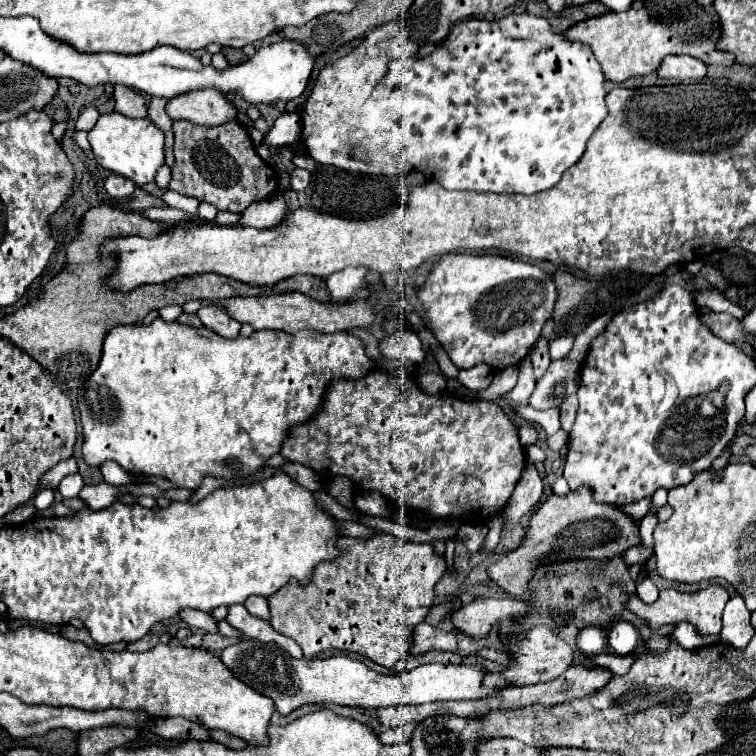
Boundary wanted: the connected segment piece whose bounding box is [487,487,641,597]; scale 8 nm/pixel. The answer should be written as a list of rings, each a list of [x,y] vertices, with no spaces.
[[[581,487],[577,491],[569,491],[565,497],[557,497],[557,495],[547,497],[547,501],[531,517],[521,545],[501,561],[491,565],[487,573],[491,581],[495,581],[507,593],[519,597],[527,589],[527,581],[531,579],[531,569],[541,561],[553,563],[553,561],[581,559],[581,557],[613,559],[613,557],[621,557],[627,549],[637,545],[641,545],[637,521],[625,515],[615,505],[595,503],[591,489]]]

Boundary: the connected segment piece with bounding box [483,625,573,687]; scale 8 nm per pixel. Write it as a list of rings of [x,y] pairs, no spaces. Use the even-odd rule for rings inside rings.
[[[541,625],[529,631],[529,635],[523,641],[511,641],[509,649],[515,661],[503,673],[497,673],[497,671],[487,673],[487,681],[483,681],[483,685],[505,687],[505,685],[535,685],[541,681],[551,681],[551,679],[557,679],[573,661],[573,649],[565,645],[563,639],[559,639],[553,627],[547,627],[547,625]]]

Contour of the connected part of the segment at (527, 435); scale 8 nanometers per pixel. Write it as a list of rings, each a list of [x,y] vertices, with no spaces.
[[[533,425],[521,427],[521,429],[519,429],[519,441],[521,441],[523,447],[533,445],[533,443],[537,441],[537,431],[535,431],[535,427],[533,427]]]

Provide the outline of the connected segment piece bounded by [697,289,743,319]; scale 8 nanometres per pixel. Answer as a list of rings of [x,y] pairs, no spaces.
[[[701,289],[701,295],[697,295],[697,297],[699,297],[699,303],[701,303],[703,307],[709,307],[709,309],[713,309],[713,311],[727,311],[727,313],[731,313],[731,315],[737,319],[743,318],[743,309],[739,307],[739,305],[731,303],[729,299],[725,299],[725,297],[723,297],[721,293],[717,293],[717,291]]]

